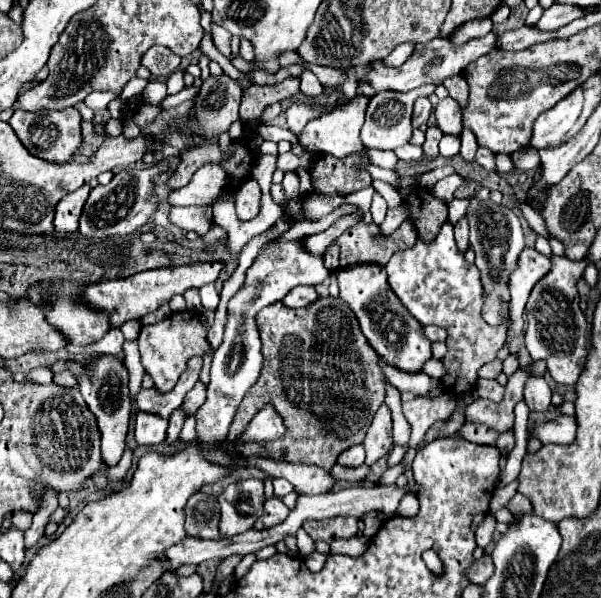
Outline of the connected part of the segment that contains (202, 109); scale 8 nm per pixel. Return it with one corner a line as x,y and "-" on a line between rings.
226,73
204,79
196,103
196,115
202,121
202,137
218,137
238,119
242,87

